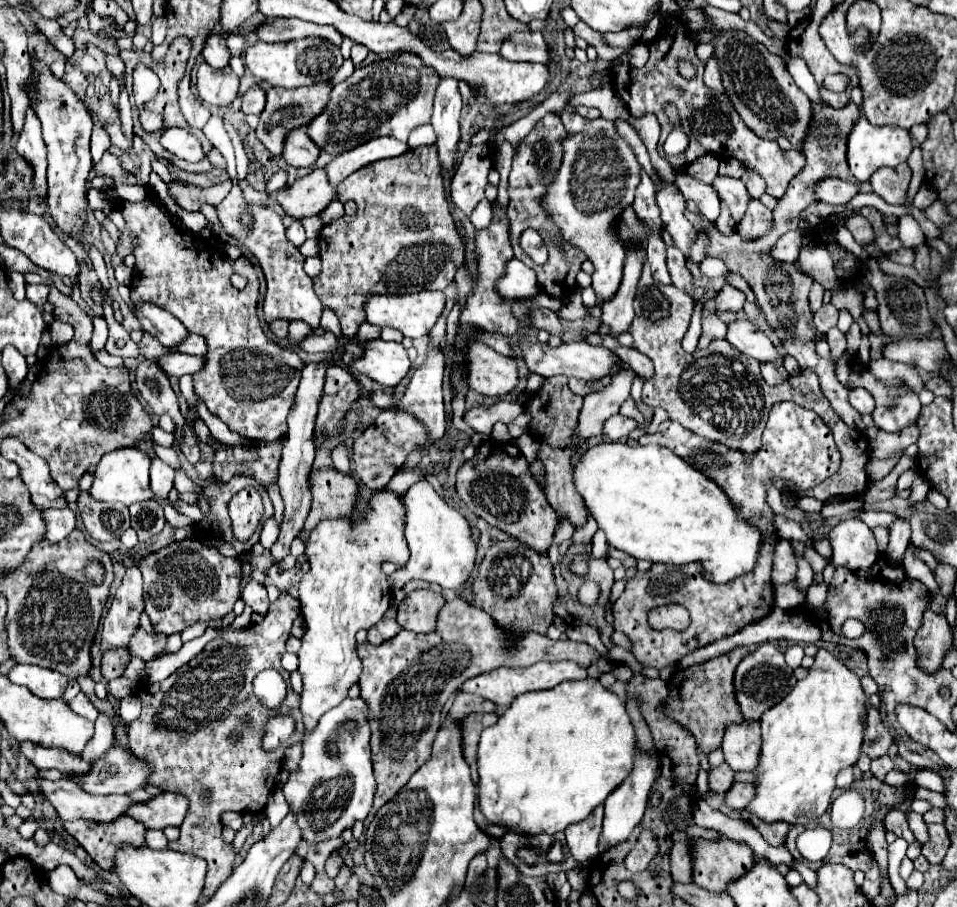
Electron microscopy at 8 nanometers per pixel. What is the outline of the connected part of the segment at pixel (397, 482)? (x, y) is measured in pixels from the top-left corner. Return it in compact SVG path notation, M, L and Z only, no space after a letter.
M399 471L399 473L395 473L393 477L391 477L391 481L387 483L387 489L391 489L393 493L405 493L405 489L411 485L411 483L415 483L415 481L419 481L419 479L423 479L425 477L425 471L419 471L419 473L413 473L413 471Z

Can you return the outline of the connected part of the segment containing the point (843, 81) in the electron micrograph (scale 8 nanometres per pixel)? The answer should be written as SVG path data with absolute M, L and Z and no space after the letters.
M844 74L828 75L823 81L825 88L834 92L843 91L848 85L848 78Z

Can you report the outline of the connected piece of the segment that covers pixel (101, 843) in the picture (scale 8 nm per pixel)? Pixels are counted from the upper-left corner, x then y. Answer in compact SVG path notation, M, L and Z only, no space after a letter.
M121 817L115 823L87 823L83 819L65 821L65 831L89 853L89 857L101 869L113 867L113 855L121 843L145 845L145 827L131 817Z

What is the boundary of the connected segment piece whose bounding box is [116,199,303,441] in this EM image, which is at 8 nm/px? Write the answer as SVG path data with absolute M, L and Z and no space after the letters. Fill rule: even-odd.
M145 199L141 203L123 201L121 205L123 219L127 221L128 237L124 235L116 246L117 254L124 258L128 254L135 255L135 271L131 281L131 299L135 303L147 301L153 303L171 315L175 315L189 333L199 333L205 337L209 345L209 353L205 357L205 367L193 377L193 386L198 398L206 407L217 415L233 433L239 433L245 439L257 441L277 441L287 433L287 415L295 399L295 391L301 379L303 363L295 351L281 349L277 343L269 341L263 333L257 319L257 301L259 301L259 279L253 263L243 255L235 263L229 263L223 251L209 247L205 239L195 233L185 231L183 227L171 223L171 219L161 211L157 203ZM231 275L243 275L247 279L245 289L235 289L231 285Z

